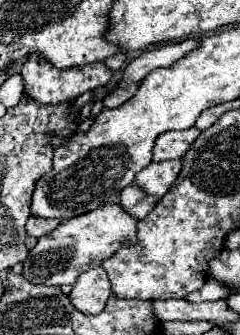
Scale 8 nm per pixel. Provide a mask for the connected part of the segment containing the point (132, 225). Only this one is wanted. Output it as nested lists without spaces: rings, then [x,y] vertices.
[[[114,203],[98,207],[92,213],[84,213],[68,219],[66,223],[60,223],[52,233],[40,237],[36,247],[30,249],[28,259],[24,261],[22,275],[32,283],[74,285],[80,273],[94,265],[100,265],[122,243],[126,243],[126,239],[136,239],[136,219]]]

